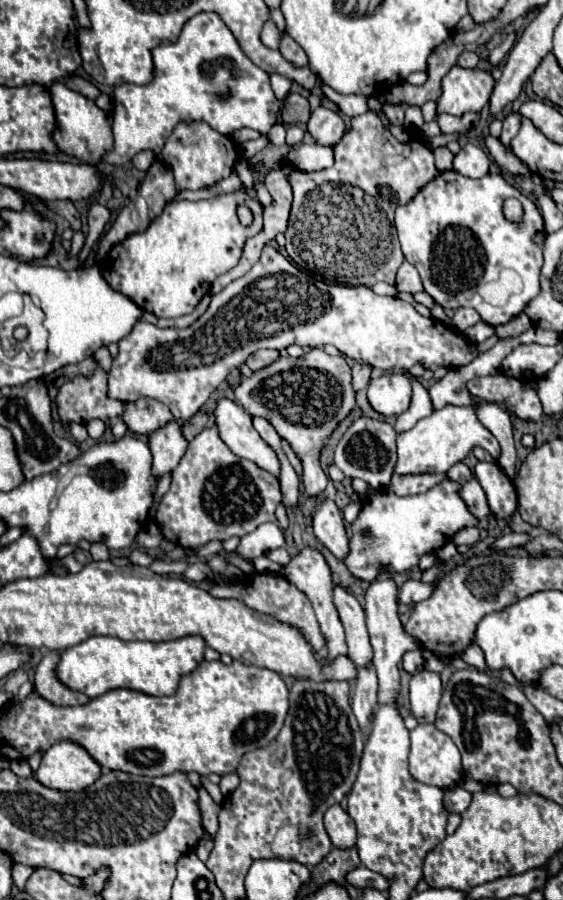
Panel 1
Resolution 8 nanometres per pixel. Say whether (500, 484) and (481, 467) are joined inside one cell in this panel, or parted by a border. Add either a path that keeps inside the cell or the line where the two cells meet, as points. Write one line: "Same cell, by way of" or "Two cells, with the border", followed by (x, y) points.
Same cell, by way of (495, 487)

